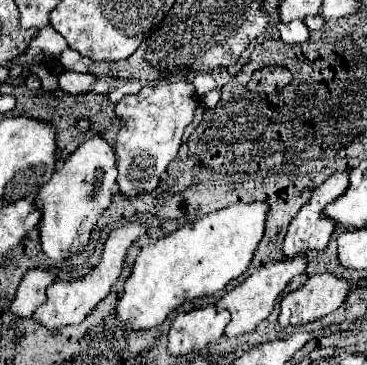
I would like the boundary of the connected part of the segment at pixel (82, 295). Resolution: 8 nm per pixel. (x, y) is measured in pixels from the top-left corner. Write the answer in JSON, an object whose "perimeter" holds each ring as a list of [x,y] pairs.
{"perimeter":[[[127,222],[121,228],[115,228],[113,232],[109,232],[105,246],[103,246],[103,254],[101,254],[101,262],[83,278],[79,280],[57,280],[47,288],[47,302],[41,304],[41,308],[35,310],[35,320],[39,320],[39,324],[43,324],[49,330],[55,330],[59,326],[65,324],[79,324],[85,320],[85,316],[109,294],[111,284],[119,278],[121,268],[123,268],[123,260],[125,254],[129,250],[129,246],[147,232],[147,226],[141,222]]]}

